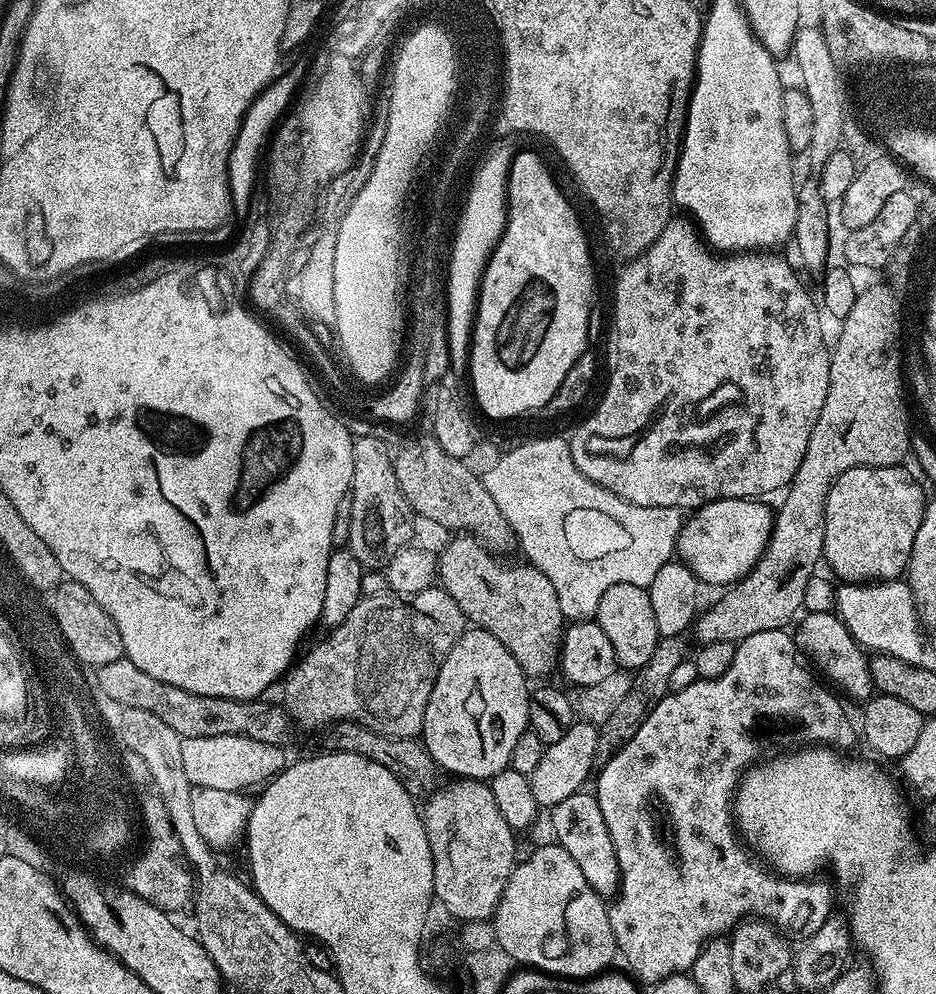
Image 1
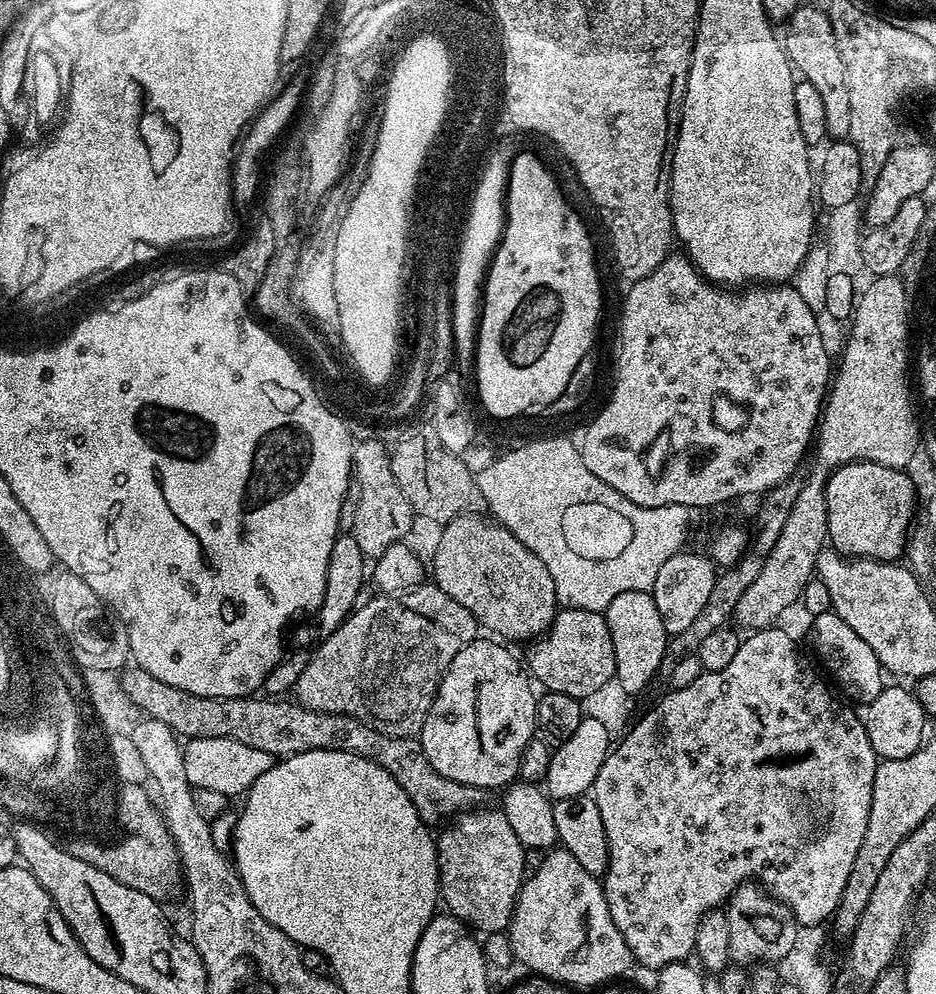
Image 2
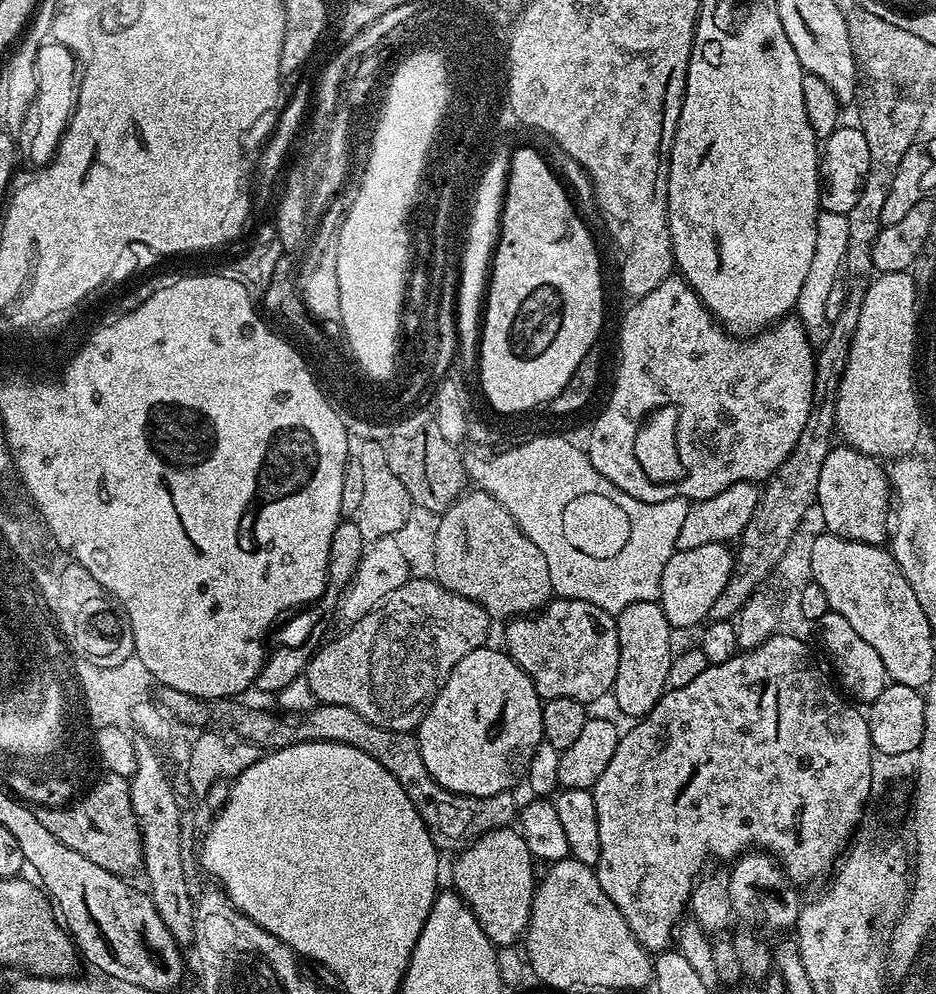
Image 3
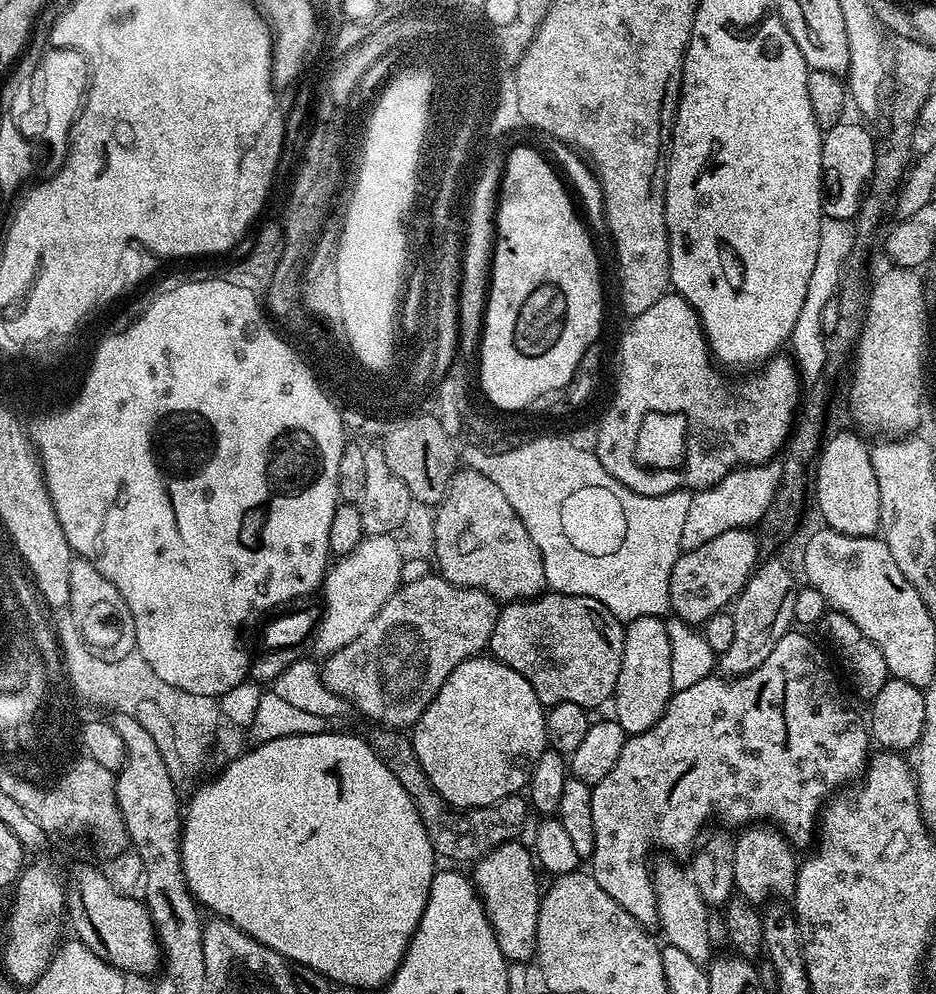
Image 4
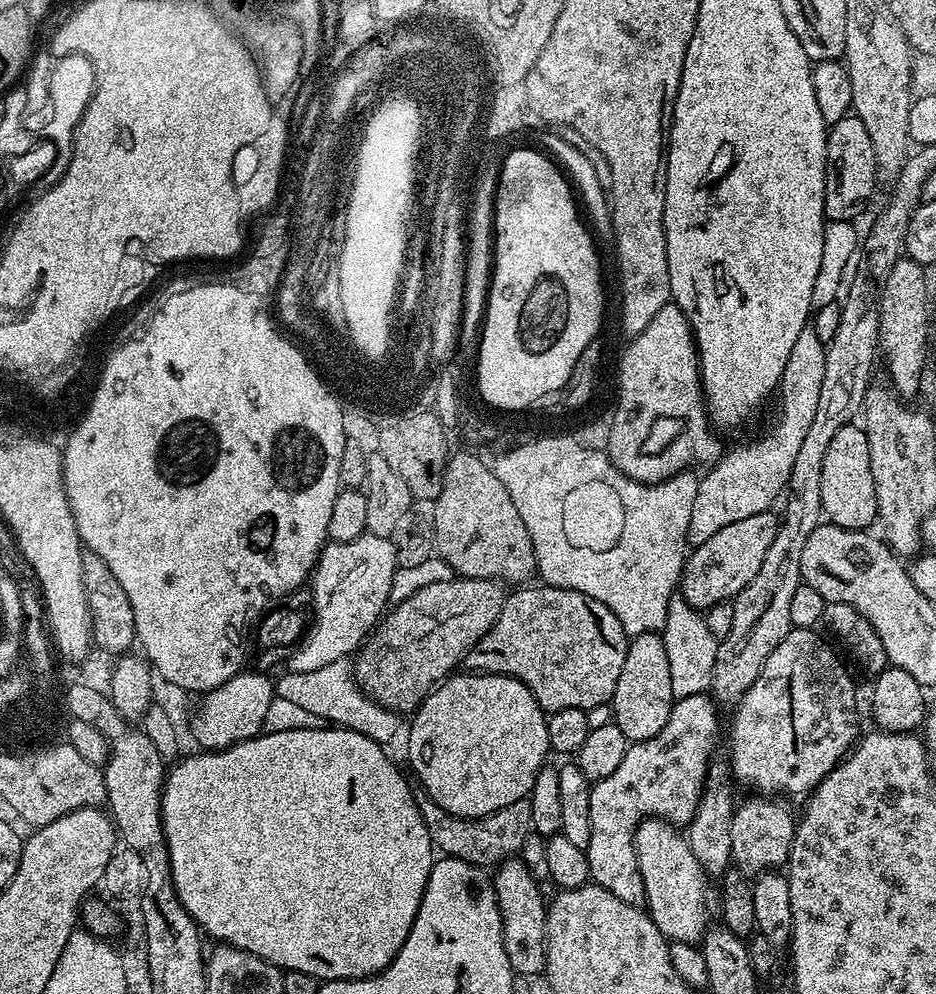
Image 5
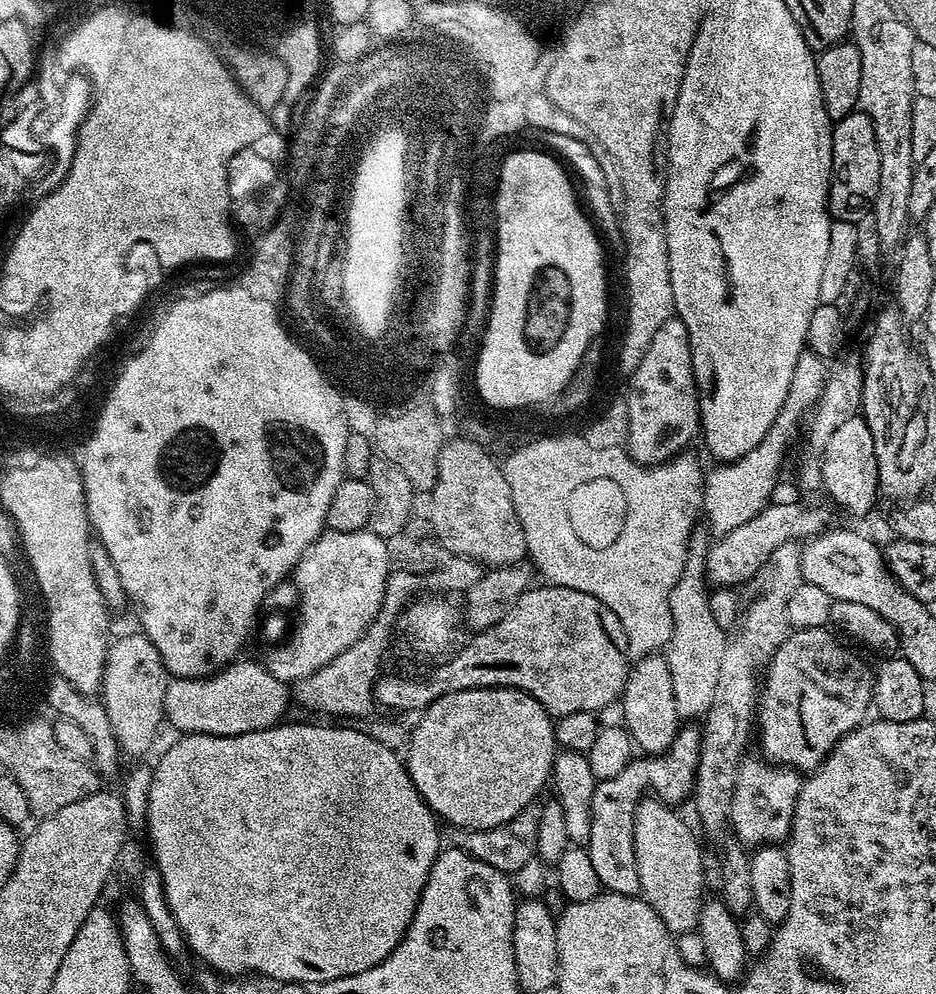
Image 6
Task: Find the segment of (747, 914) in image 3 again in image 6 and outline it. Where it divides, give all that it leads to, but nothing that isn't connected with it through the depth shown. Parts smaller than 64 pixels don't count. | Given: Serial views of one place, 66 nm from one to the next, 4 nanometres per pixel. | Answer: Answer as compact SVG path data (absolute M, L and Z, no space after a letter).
M745 758L738 770L738 786L734 786L734 802L730 802L728 823L735 839L755 850L765 844L779 845L792 833L794 806L800 793L801 773L793 768L773 766L763 759Z

